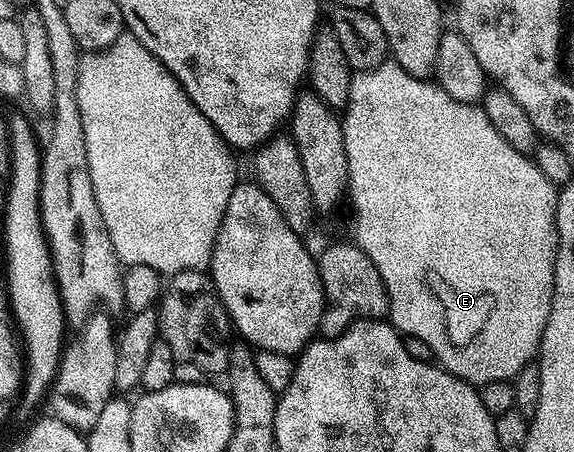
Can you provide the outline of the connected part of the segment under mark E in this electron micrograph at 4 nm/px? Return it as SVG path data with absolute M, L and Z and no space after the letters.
M383 64L354 74L350 85L349 106L342 118L342 131L350 173L348 206L350 202L351 208L354 209L352 238L368 256L368 260L376 264L376 272L380 272L380 280L384 280L384 288L390 301L390 325L407 339L415 338L416 341L423 342L434 353L432 358L437 365L457 378L463 378L475 388L489 382L514 380L522 369L537 359L544 328L552 312L554 265L558 251L558 190L555 183L550 182L544 172L540 172L529 153L512 148L512 144L508 144L508 140L504 140L504 136L500 136L500 132L492 128L492 120L488 120L481 105L456 100L433 81L412 76L396 64Z

